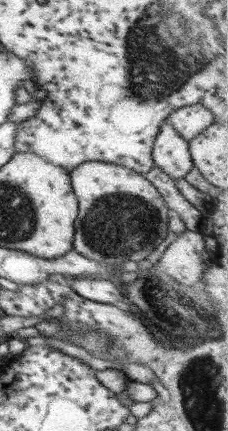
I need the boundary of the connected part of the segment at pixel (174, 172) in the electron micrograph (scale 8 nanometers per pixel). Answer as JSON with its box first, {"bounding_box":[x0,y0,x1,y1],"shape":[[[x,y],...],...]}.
{"bounding_box":[152,121,194,181],"shape":[[[165,121],[154,139],[152,156],[155,166],[159,166],[173,181],[184,178],[194,166],[189,142],[181,138],[169,121]]]}

